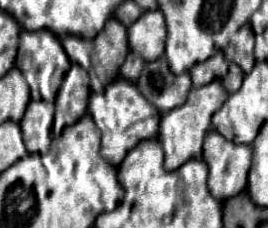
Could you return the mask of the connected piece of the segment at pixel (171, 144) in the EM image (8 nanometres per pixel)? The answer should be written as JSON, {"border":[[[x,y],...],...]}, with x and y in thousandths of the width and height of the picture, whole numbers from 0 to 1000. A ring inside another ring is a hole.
{"border":[[[802,351],[772,377],[713,386],[705,430],[683,465],[660,465],[653,482],[631,482],[623,500],[601,509],[593,623],[608,632],[608,667],[616,667],[616,746],[646,754],[646,746],[668,746],[668,728],[683,728],[698,702],[750,693],[750,632],[772,570],[787,561],[787,509],[832,465],[847,421],[854,421],[847,395],[832,395],[825,360]]]}

